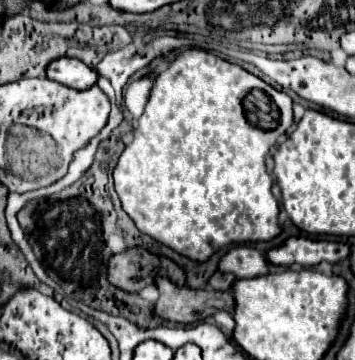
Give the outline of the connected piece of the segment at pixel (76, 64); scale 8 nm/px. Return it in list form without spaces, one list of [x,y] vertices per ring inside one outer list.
[[[68,57],[52,61],[48,65],[48,75],[46,77],[62,83],[66,87],[78,89],[78,91],[90,89],[98,81],[98,73],[94,69],[84,65],[80,59],[68,59]]]

